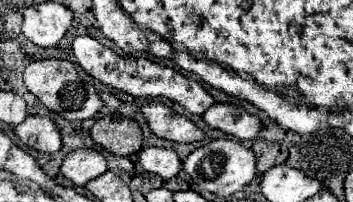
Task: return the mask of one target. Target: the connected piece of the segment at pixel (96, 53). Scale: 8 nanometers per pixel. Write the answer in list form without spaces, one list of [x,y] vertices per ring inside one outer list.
[[[76,36],[72,42],[72,52],[76,56],[78,66],[84,68],[90,76],[98,78],[100,82],[104,82],[116,90],[128,92],[132,96],[142,96],[142,98],[162,96],[162,98],[168,98],[168,100],[180,104],[182,108],[186,108],[192,114],[204,114],[214,104],[214,98],[196,80],[182,76],[178,70],[174,70],[170,66],[162,66],[158,62],[152,62],[144,56],[138,56],[138,58],[118,56],[114,50],[102,46],[100,42],[96,42],[90,36]]]

